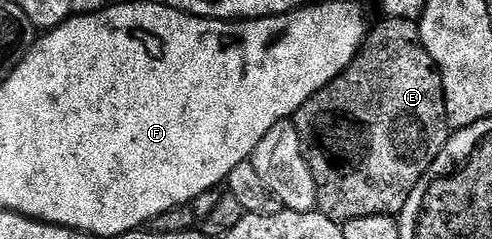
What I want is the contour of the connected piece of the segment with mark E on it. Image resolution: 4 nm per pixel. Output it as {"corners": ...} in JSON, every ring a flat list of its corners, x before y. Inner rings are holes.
{"corners":[[386,17,382,19,379,25,371,24,366,37,362,41,360,51,348,63,348,67,336,79,332,79,304,107,300,107,293,115,293,123,296,131,300,135,300,147,308,167,312,171,312,179,316,179,316,195,318,196,317,212,323,213,328,219,345,223,352,219,360,219,364,215,384,215,385,217,394,217,402,212,404,203,408,203,408,195,416,191,416,183,432,167,434,160,440,155,440,151,445,147,446,140,450,138,451,128,446,121,446,100,444,99,444,87,442,86,442,76,434,66,434,61,428,55,424,43,420,39,418,30,418,21,409,21,408,19,396,19,395,17]]}

